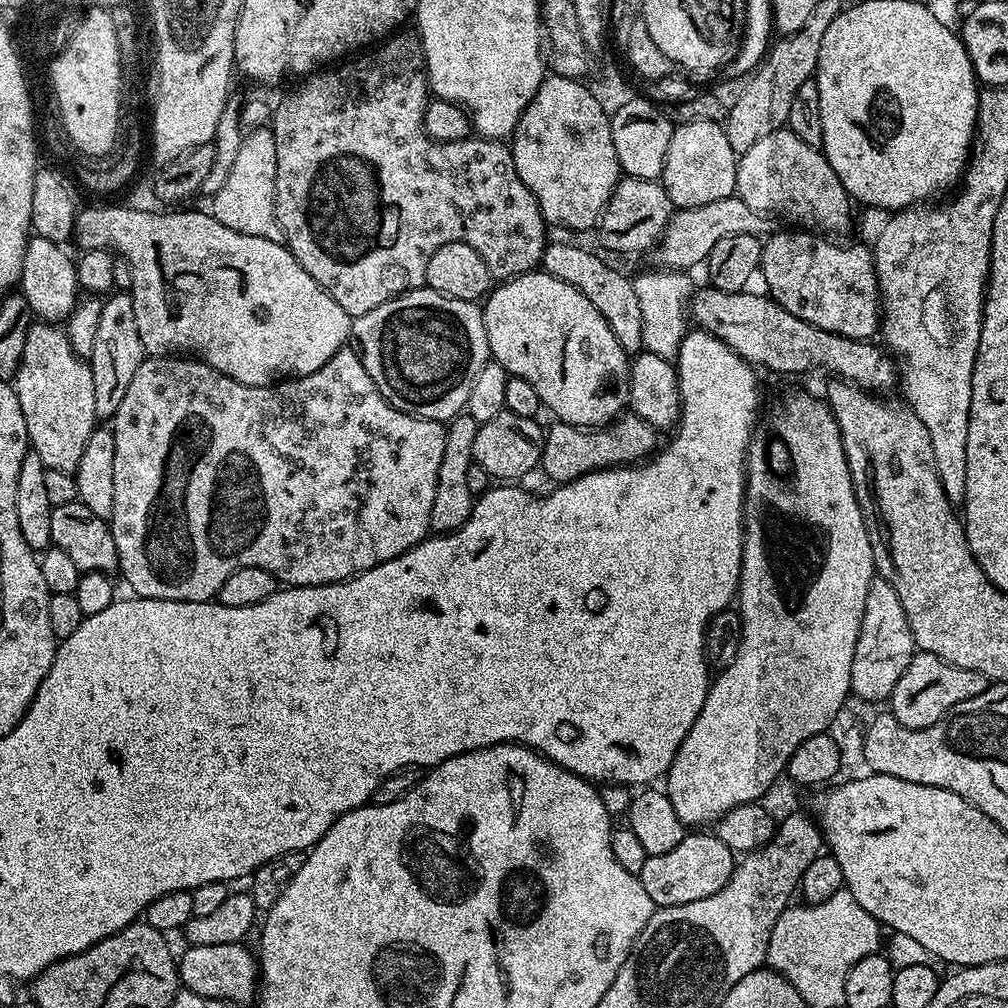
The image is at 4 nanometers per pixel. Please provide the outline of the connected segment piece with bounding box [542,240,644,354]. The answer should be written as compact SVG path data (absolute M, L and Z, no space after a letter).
M564 240L558 241L557 244L545 243L542 268L554 278L564 280L570 286L574 286L574 290L586 294L586 298L594 302L598 314L606 318L606 326L614 330L614 338L618 338L618 346L622 346L624 352L636 354L643 349L642 314L638 298L634 294L631 275L627 276L626 273L611 268L602 257L595 256L594 253L587 252L576 244L567 244Z

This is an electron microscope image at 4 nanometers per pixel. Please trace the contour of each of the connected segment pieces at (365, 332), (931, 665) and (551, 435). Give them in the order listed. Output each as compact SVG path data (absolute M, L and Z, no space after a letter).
M427 286L415 288L413 292L404 292L401 296L395 296L393 300L387 300L382 306L378 306L366 314L355 317L352 322L351 335L354 337L355 347L359 351L360 361L366 366L366 374L370 374L370 378L374 382L374 386L378 386L382 398L386 398L386 402L390 402L390 406L394 406L411 416L421 416L423 420L447 422L461 415L465 411L468 399L470 398L470 386L474 386L474 378L478 378L478 370L482 370L482 366L488 363L490 359L481 305L470 300L446 298L442 294L435 292L433 288Z
M916 650L910 658L910 666L906 666L902 678L898 678L898 686L894 686L890 697L890 715L898 718L898 722L907 728L925 728L932 724L934 718L947 716L954 706L970 698L978 698L978 694L988 687L990 682L978 674L978 670L962 670L962 666L954 666L934 654Z
M621 414L610 424L605 424L598 428L575 428L573 424L553 423L553 428L547 429L544 438L544 449L540 455L539 467L544 468L544 472L550 479L556 480L557 485L569 484L572 480L577 480L579 476L584 476L588 472L601 472L604 468L619 468L621 466L632 466L645 458L651 457L657 451L656 444L657 429L650 426L641 416L635 414Z

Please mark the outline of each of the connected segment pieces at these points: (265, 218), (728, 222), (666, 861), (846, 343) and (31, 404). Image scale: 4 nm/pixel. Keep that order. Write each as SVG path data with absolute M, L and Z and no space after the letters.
M267 127L256 128L243 137L226 184L210 196L210 202L210 214L218 218L222 226L230 226L230 230L238 230L238 234L250 234L270 242L283 241L284 235L276 220L276 147Z
M733 194L726 198L718 198L718 202L710 202L707 206L694 206L673 211L672 217L660 238L659 244L654 249L659 263L665 268L673 270L692 270L695 264L703 265L707 261L710 250L726 234L754 234L764 238L773 231L769 217L763 212L750 210L746 202Z
M692 830L685 834L678 846L674 846L674 850L648 856L639 878L642 890L650 894L650 902L657 909L686 906L686 902L698 902L710 898L710 894L718 894L718 890L730 882L737 863L737 857L722 838L708 830Z
M711 286L697 287L690 301L690 316L696 319L697 329L717 336L730 350L734 350L743 360L753 366L765 364L776 372L808 372L811 368L825 368L832 372L833 377L847 380L857 388L865 390L884 390L880 388L897 387L898 368L893 357L883 347L866 340L851 340L833 332L822 330L818 326L810 326L810 322L802 322L802 318L794 318L781 304L776 303L771 296L745 290L743 292L727 292Z
M36 322L28 329L26 346L22 350L20 365L14 377L14 387L18 394L18 406L22 406L22 418L26 418L31 451L42 458L44 467L48 470L74 474L78 470L78 462L82 462L82 450L86 450L86 442L90 442L92 431L98 426L98 417L94 410L91 363L73 350L63 327L52 322Z

